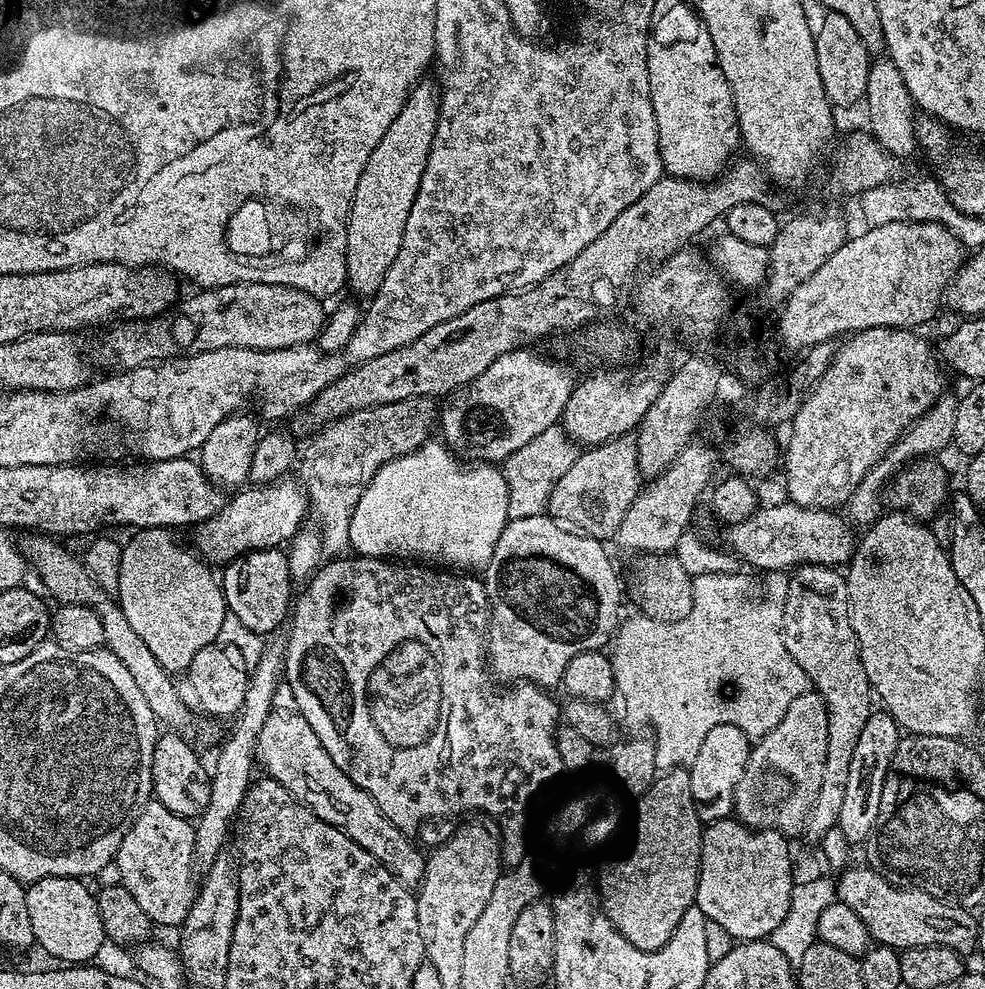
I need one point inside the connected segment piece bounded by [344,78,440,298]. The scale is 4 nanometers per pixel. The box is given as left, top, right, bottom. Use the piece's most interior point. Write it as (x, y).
(389, 184)

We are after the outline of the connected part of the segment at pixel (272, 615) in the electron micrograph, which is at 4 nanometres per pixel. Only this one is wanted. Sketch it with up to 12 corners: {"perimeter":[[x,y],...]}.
{"perimeter":[[280,548],[223,569],[227,611],[269,634],[287,621],[294,581]]}

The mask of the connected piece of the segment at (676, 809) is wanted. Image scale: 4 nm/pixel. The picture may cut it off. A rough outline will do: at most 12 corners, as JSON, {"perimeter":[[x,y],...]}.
{"perimeter":[[688,768],[635,801],[598,876],[607,923],[643,952],[696,903],[704,828]]}

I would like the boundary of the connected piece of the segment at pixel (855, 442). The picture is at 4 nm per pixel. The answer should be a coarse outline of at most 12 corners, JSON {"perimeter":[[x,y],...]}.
{"perimeter":[[907,328],[849,335],[792,415],[791,503],[847,505],[945,395]]}

